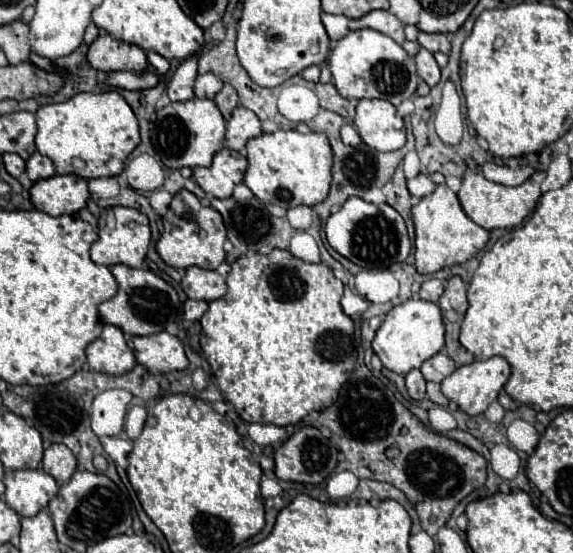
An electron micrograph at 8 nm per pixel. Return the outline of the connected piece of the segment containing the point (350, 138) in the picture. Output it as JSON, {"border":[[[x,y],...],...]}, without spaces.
{"border":[[[343,126],[341,128],[341,138],[343,138],[343,142],[345,144],[349,144],[349,146],[359,146],[361,144],[361,138],[359,138],[359,134],[355,132],[355,128],[353,126]]]}

